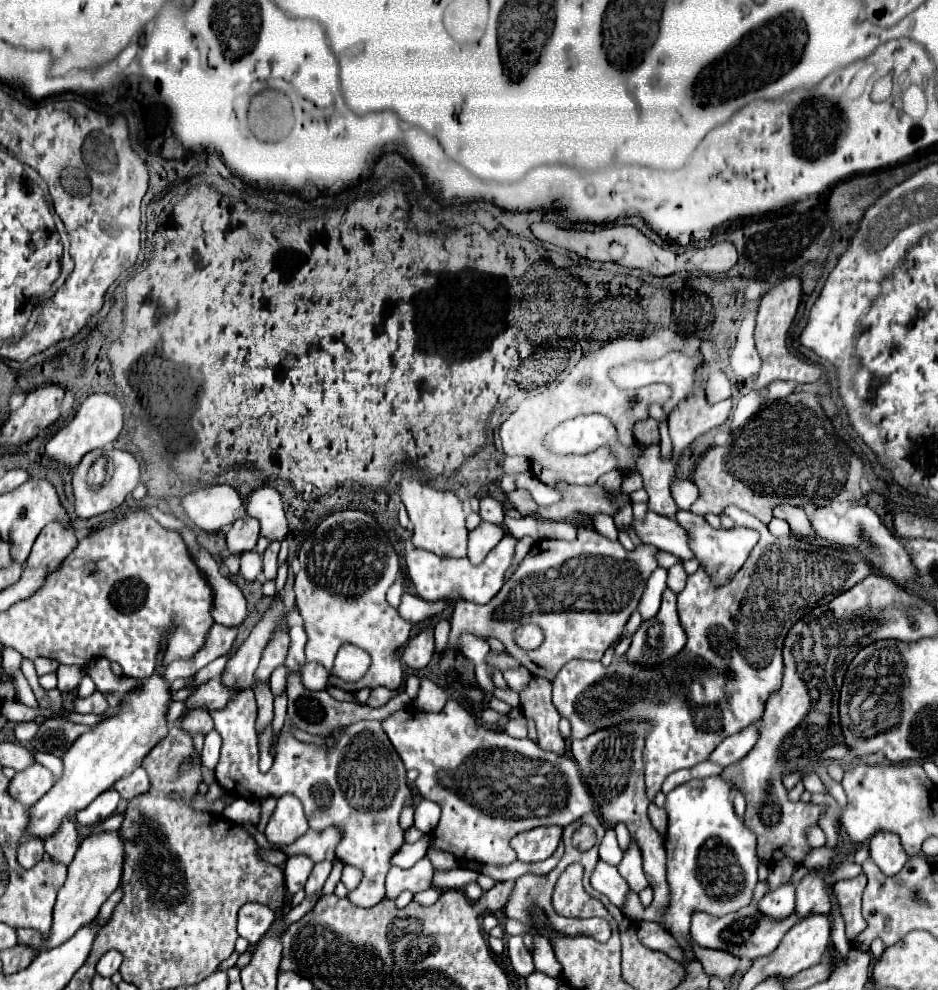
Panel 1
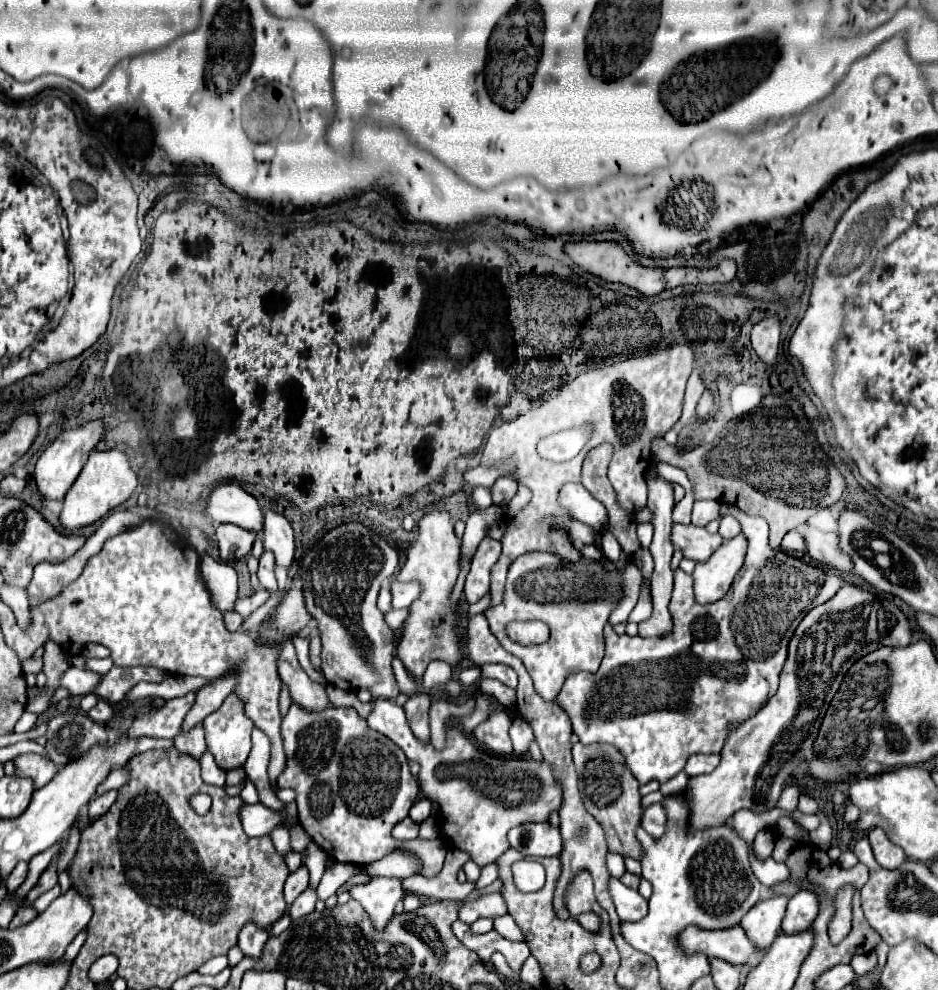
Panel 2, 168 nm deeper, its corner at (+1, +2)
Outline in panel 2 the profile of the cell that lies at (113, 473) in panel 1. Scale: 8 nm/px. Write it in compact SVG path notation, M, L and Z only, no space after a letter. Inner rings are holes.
M111 448L103 452L93 450L81 474L77 476L75 484L65 494L65 504L61 510L61 524L69 530L93 524L95 520L103 518L111 508L127 502L127 498L133 494L135 488L137 488L137 474L133 472L129 458L123 450L119 448Z

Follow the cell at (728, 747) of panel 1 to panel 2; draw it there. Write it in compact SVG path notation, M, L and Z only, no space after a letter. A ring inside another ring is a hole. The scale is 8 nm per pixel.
M693 754L693 756L687 760L685 772L687 772L689 776L709 774L709 772L713 772L713 770L719 766L719 760L721 760L721 754Z

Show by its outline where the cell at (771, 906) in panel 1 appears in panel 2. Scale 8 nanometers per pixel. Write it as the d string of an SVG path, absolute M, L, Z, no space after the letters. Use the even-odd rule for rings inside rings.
M773 896L769 900L761 900L741 920L741 926L745 928L745 932L749 934L749 940L757 948L767 950L777 938L777 934L781 932L781 922L785 918L787 902L789 898L785 896Z

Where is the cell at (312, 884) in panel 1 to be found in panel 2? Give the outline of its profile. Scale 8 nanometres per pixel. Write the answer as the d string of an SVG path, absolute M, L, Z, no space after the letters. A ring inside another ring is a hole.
M307 888L305 892L301 892L301 896L297 896L297 900L291 904L289 914L293 920L301 918L303 914L309 914L315 910L315 902L317 902L317 890L315 888Z

